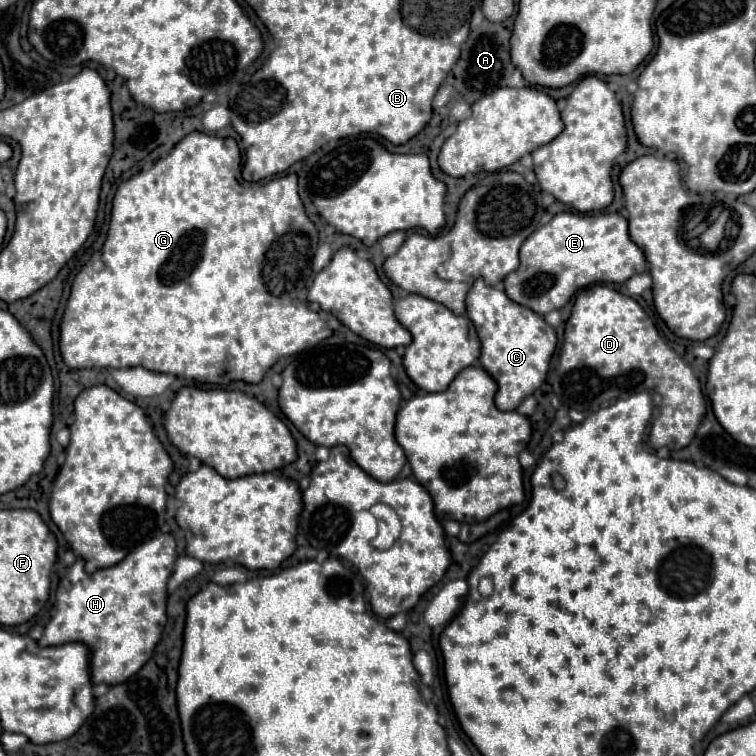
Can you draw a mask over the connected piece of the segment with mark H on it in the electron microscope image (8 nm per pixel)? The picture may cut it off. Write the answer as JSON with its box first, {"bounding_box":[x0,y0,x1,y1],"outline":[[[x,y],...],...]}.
{"bounding_box":[38,533,176,685],"outline":[[[168,533],[142,543],[132,553],[128,553],[120,563],[106,569],[98,569],[92,575],[86,575],[84,561],[76,559],[56,587],[58,611],[44,627],[44,633],[38,645],[54,647],[54,645],[66,645],[66,643],[84,643],[90,651],[92,683],[94,685],[124,683],[124,679],[134,675],[150,659],[152,649],[162,635],[162,627],[166,623],[166,583],[172,573],[174,559],[176,559],[176,541]]]}

